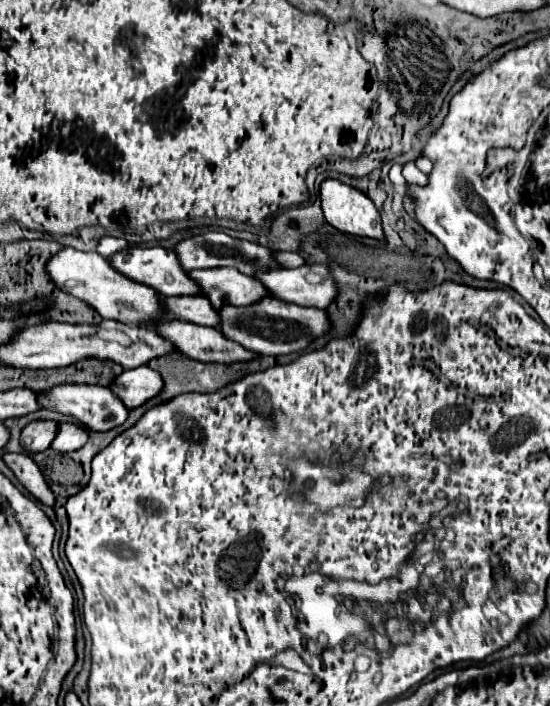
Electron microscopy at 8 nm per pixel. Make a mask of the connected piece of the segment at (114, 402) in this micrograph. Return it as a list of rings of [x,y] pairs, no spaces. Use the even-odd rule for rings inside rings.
[[[64,383],[64,385],[54,385],[46,391],[40,391],[38,395],[38,403],[44,409],[52,409],[64,415],[70,415],[74,419],[78,419],[82,425],[94,429],[94,431],[108,431],[114,429],[118,425],[122,425],[128,417],[128,409],[124,407],[124,403],[108,389],[102,385],[76,385],[76,383]]]

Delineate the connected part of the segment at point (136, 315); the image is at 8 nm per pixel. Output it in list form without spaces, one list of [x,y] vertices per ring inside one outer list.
[[[62,247],[56,255],[52,255],[48,259],[46,273],[58,289],[88,303],[104,319],[116,319],[116,321],[130,323],[130,325],[148,325],[154,319],[164,317],[164,311],[160,311],[160,305],[158,305],[158,293],[152,287],[140,285],[140,283],[120,275],[96,251],[84,253],[74,247]]]

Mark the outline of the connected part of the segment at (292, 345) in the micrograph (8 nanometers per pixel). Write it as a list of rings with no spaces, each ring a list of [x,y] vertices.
[[[262,297],[260,301],[236,307],[236,305],[224,305],[218,309],[220,325],[218,331],[240,343],[248,351],[256,351],[258,355],[288,355],[300,349],[306,349],[306,345],[326,333],[330,329],[326,311],[314,309],[314,307],[300,307],[294,303],[284,303],[276,297]]]

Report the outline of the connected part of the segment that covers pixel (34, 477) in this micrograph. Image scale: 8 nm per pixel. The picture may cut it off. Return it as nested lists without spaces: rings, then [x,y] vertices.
[[[6,453],[4,455],[4,463],[14,471],[16,479],[44,505],[52,507],[54,505],[54,495],[48,489],[44,475],[40,471],[40,467],[32,461],[30,455],[24,453]]]

